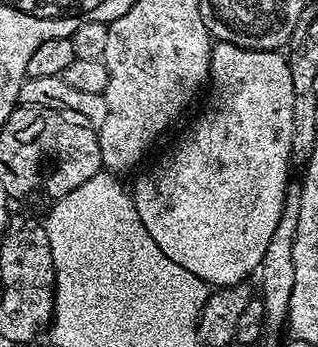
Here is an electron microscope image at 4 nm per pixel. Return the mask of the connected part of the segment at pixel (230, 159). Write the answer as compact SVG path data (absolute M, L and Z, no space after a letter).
M215 41L210 51L210 77L208 79L208 94L210 103L206 111L198 118L194 131L178 146L178 151L170 158L170 163L163 170L155 174L142 174L132 185L134 207L144 224L148 228L148 236L156 240L156 245L168 260L180 264L180 268L188 268L192 276L204 280L211 287L234 286L237 282L245 282L257 271L264 260L264 251L268 248L268 240L272 240L272 232L276 232L276 224L280 224L280 216L286 199L286 187L292 163L290 160L290 145L292 144L292 72L285 53L276 50L253 50L237 46L231 42Z

